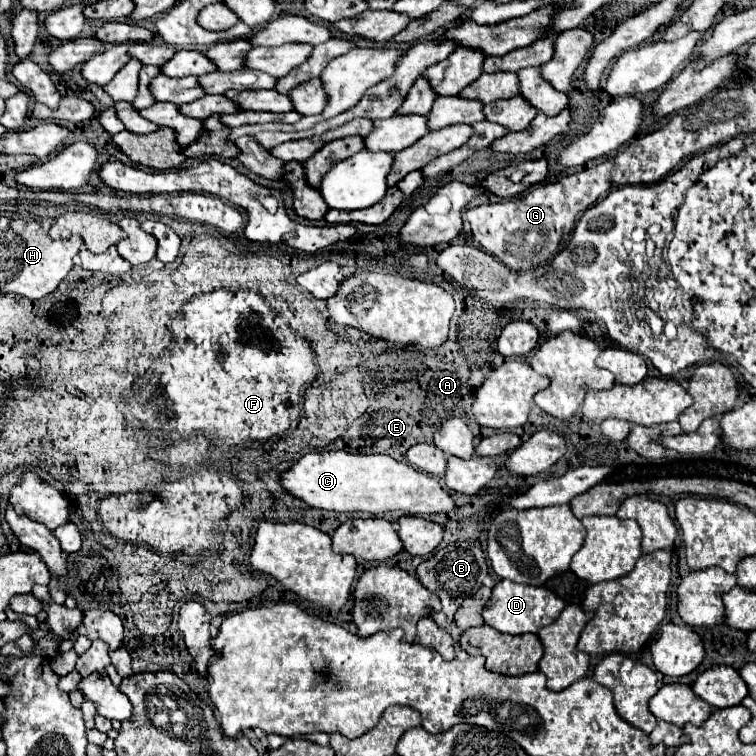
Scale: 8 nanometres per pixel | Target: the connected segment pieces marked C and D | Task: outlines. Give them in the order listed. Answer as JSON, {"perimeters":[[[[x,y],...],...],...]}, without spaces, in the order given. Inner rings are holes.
{"perimeters":[[[[317,451],[303,455],[293,467],[281,473],[281,485],[293,497],[317,509],[331,511],[363,511],[385,513],[393,509],[409,511],[411,515],[429,515],[455,509],[449,493],[423,471],[399,463],[389,455],[363,455],[349,451]]],[[[505,579],[493,587],[493,595],[483,607],[483,619],[487,625],[491,625],[493,629],[501,633],[509,633],[509,635],[537,633],[541,627],[551,625],[559,617],[563,607],[565,607],[565,601],[545,587],[519,585],[519,583]]]]}

